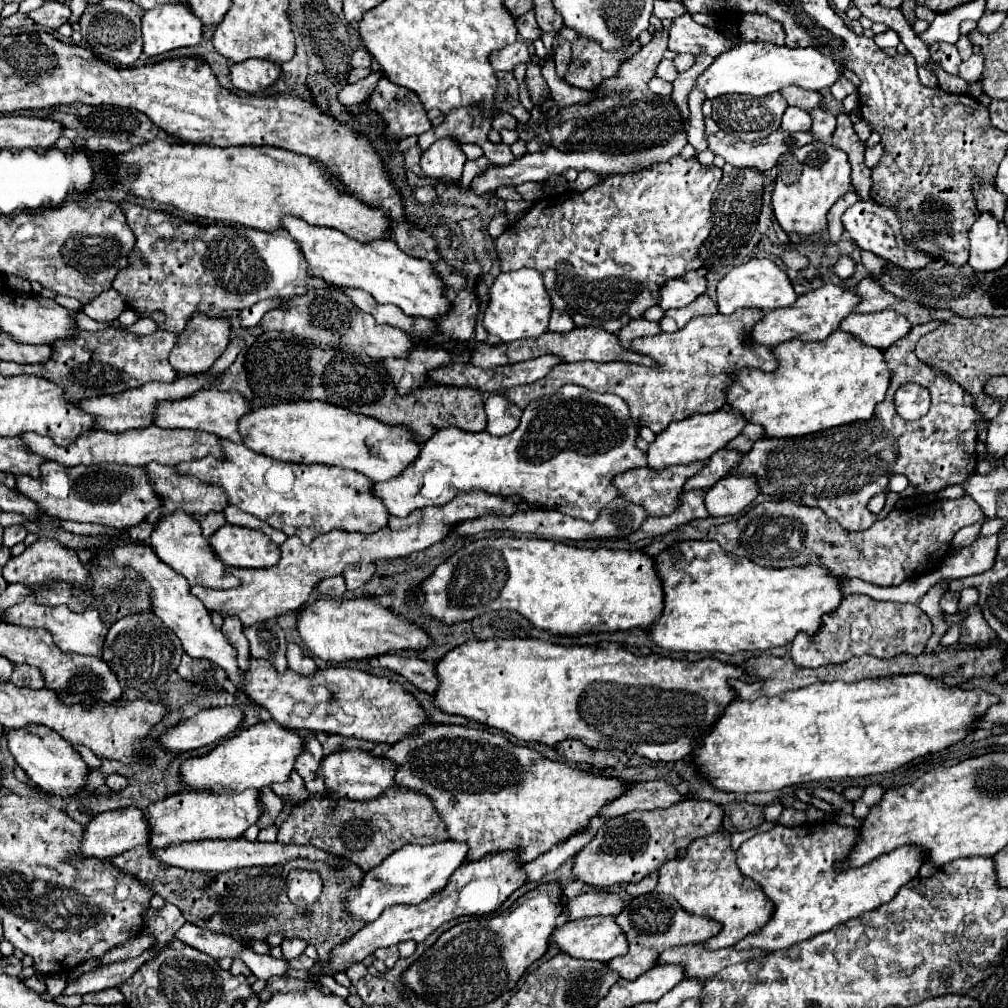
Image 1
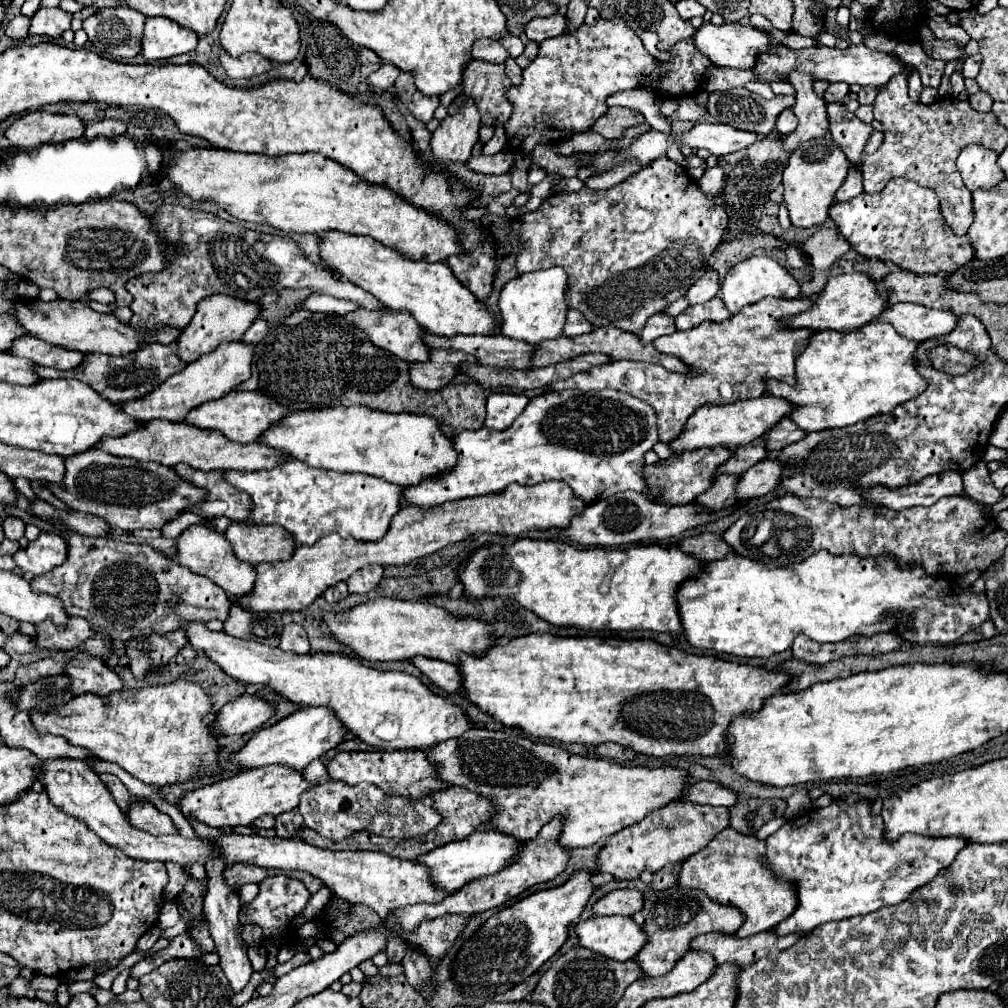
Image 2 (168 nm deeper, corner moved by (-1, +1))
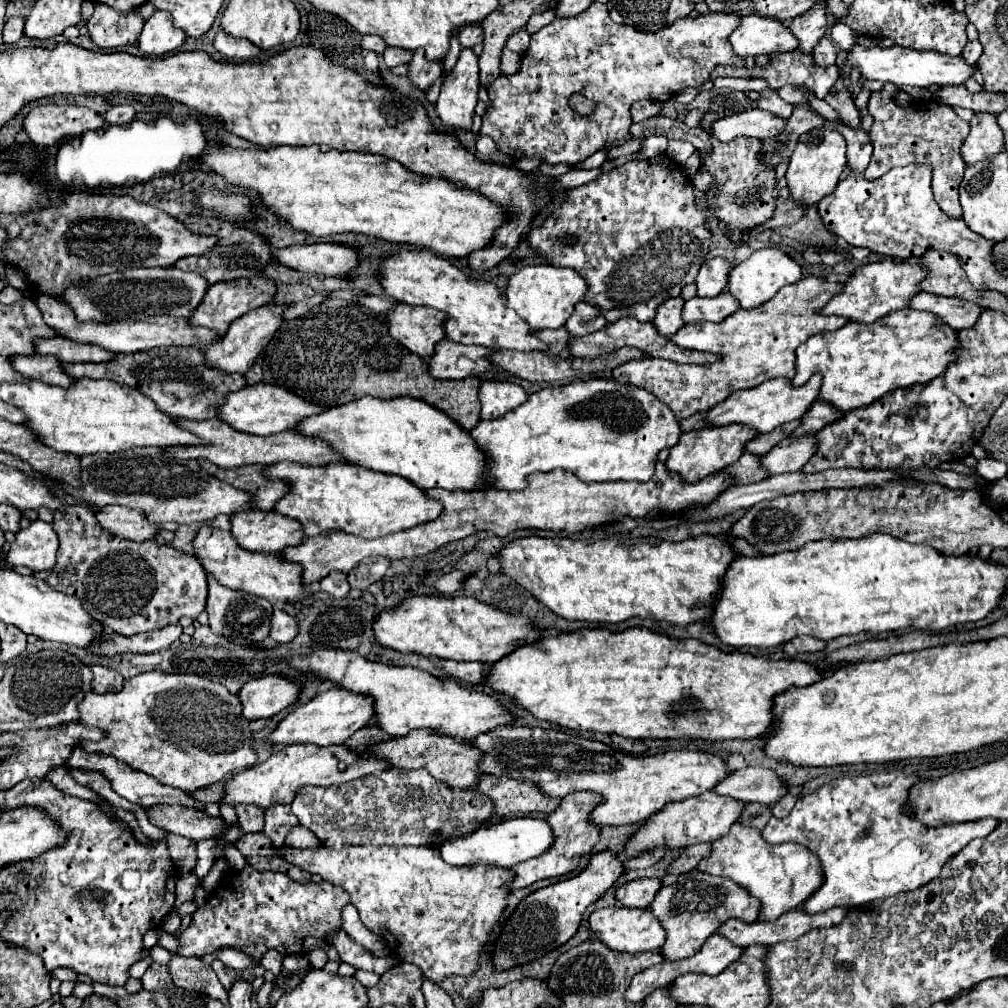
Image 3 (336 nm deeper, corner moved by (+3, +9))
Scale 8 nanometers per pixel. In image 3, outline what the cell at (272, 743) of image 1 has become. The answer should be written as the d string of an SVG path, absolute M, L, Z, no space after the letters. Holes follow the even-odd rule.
M329 688L325 692L319 692L311 702L299 706L293 710L275 732L271 732L269 742L281 746L281 744L317 744L317 746L329 746L329 744L343 744L349 736L353 736L359 728L367 726L369 720L375 716L373 700L365 694L347 692L343 688Z

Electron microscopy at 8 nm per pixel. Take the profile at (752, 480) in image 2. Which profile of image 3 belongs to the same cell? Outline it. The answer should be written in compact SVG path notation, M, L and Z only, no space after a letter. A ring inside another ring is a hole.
M789 436L781 444L777 444L769 454L761 458L763 468L769 474L785 474L797 472L807 464L807 460L815 454L815 436Z

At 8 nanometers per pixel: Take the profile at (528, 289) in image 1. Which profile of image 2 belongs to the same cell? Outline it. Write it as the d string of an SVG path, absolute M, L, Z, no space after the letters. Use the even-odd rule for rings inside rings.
M559 266L521 274L509 280L499 296L501 334L529 344L539 344L541 340L557 338L563 330L565 314L569 310L569 306L565 304L565 288L567 288L567 274Z

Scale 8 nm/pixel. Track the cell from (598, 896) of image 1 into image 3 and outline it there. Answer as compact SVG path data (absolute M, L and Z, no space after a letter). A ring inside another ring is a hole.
M639 878L627 882L617 888L617 902L629 908L649 908L661 886L663 882L657 878Z

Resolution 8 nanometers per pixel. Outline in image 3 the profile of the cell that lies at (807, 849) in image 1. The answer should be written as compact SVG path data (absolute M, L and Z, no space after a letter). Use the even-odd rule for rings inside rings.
M901 770L837 778L799 798L789 816L769 820L763 830L767 842L797 842L809 846L823 862L825 882L803 904L805 912L817 914L837 906L861 906L899 892L917 890L937 878L943 864L957 856L971 840L985 838L995 830L995 820L943 824L939 828L921 824L915 816L903 812L909 790L917 782L921 782L919 776Z

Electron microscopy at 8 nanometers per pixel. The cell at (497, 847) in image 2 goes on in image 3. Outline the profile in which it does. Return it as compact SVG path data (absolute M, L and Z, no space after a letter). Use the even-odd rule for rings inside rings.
M511 818L503 820L499 824L493 824L489 828L481 828L473 832L471 836L463 838L453 838L445 842L439 852L447 864L453 866L475 866L475 864L489 864L489 866L499 866L499 868L511 868L523 860L541 856L551 848L555 840L555 834L551 832L551 826L547 826L545 820L541 818Z

